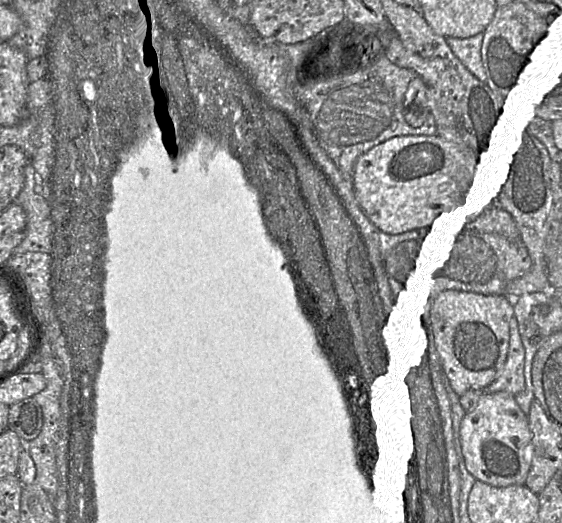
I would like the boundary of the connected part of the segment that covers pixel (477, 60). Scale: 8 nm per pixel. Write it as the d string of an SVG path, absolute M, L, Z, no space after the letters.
M484 33L472 38L446 38L452 52L481 82L488 85L488 75L483 62Z

